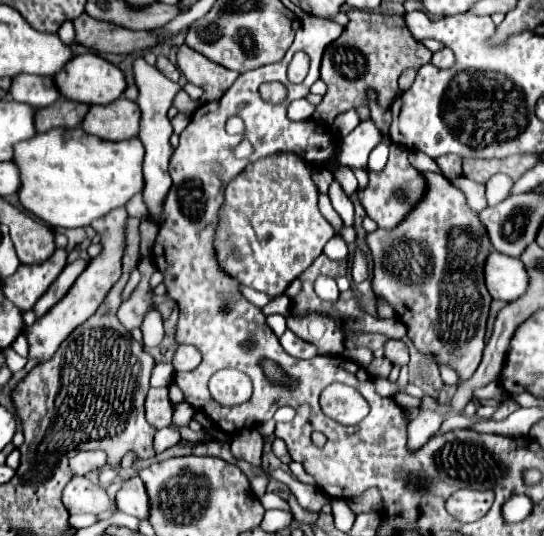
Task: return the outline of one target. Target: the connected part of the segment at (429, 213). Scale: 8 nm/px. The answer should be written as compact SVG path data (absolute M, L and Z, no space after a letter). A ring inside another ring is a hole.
M424 172L428 190L422 202L408 214L408 218L396 226L392 232L378 228L368 234L368 246L376 260L374 266L374 294L382 294L396 310L398 318L406 324L408 336L416 344L418 350L434 356L436 362L450 364L460 380L468 380L482 362L484 352L484 336L486 336L486 320L492 304L492 296L486 290L484 282L484 262L492 252L492 244L484 224L480 222L480 214L472 210L466 202L462 190L448 184L442 174ZM468 260L476 262L476 268L470 270L468 278Z

